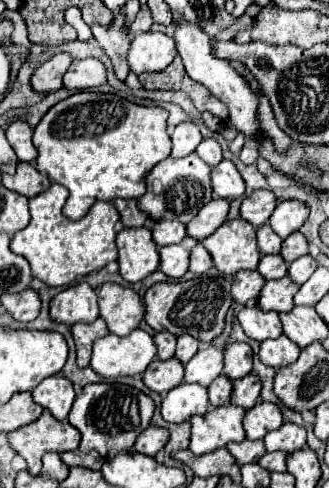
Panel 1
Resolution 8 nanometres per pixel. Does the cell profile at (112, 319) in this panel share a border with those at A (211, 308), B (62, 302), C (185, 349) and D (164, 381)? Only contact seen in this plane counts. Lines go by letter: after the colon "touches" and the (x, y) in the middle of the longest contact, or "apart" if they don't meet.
A: touches (144, 308)
B: touches (97, 303)
C: apart
D: apart

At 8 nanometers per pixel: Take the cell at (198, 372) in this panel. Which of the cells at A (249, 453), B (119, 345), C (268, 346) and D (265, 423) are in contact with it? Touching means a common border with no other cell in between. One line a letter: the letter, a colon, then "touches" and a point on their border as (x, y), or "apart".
A: apart
B: apart
C: apart
D: apart

